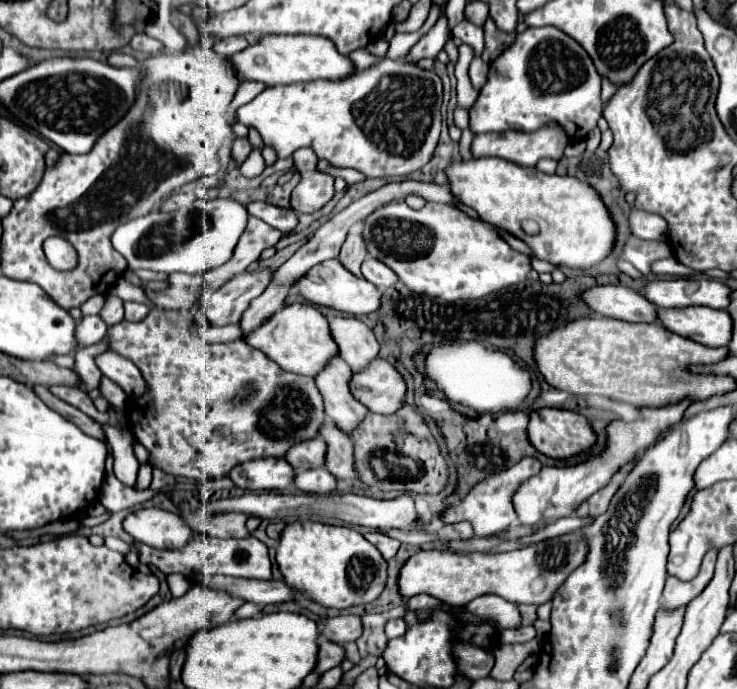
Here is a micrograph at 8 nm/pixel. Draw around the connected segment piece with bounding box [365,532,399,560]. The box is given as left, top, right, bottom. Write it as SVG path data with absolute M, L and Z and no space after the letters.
M367 532L365 538L379 548L379 552L383 554L385 560L391 560L399 550L399 540L393 540L393 538L389 538L389 536L381 534L381 532Z

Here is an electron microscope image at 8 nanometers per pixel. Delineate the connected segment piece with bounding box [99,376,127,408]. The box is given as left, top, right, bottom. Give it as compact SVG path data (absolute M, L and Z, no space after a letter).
M101 378L101 394L109 400L109 404L111 406L115 406L115 408L123 408L125 406L125 400L127 400L127 396L125 396L125 392L117 386L117 384L113 384L109 378Z

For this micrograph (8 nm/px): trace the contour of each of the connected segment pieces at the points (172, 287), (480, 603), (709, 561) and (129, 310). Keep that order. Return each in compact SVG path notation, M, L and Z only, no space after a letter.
M171 274L169 286L161 292L147 292L147 296L163 310L193 312L199 308L205 278L201 274Z
M481 596L467 604L467 610L481 620L493 620L499 628L517 630L521 628L521 612L517 604L509 604L499 596Z
M707 552L705 560L701 564L701 570L693 580L677 580L677 576L667 576L661 608L663 610L677 610L677 608L687 606L691 600L695 600L713 578L715 558L717 558L717 552Z
M125 302L125 320L127 322L141 322L149 314L149 308L139 302Z

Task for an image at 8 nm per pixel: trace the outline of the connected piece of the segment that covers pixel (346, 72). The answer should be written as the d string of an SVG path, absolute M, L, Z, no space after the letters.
M263 36L259 44L245 48L227 58L233 66L233 72L241 82L257 80L265 86L293 84L293 82L313 82L313 80L331 80L339 82L355 74L355 64L349 56L337 52L335 44L325 36Z

